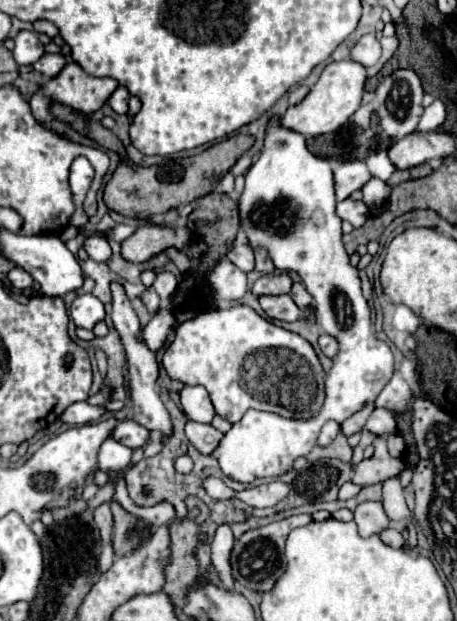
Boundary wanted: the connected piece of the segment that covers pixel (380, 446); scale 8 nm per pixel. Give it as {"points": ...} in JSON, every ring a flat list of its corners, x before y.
{"points":[[378,436,374,440,374,454,372,458,364,458,360,464,356,464,354,468,354,484,360,486,370,486,370,484,378,484,384,482,392,476,398,476,404,470,404,460,402,458,392,458,388,454,386,448,386,440,384,436]]}

